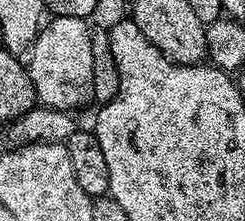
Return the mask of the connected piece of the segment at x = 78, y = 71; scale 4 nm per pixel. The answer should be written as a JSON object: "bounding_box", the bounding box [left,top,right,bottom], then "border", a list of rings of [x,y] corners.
{"bounding_box":[27,16,93,112],"border":[[[56,16],[50,21],[40,29],[31,45],[31,62],[27,64],[29,77],[35,86],[38,101],[44,107],[69,112],[93,100],[92,29],[86,19]]]}

